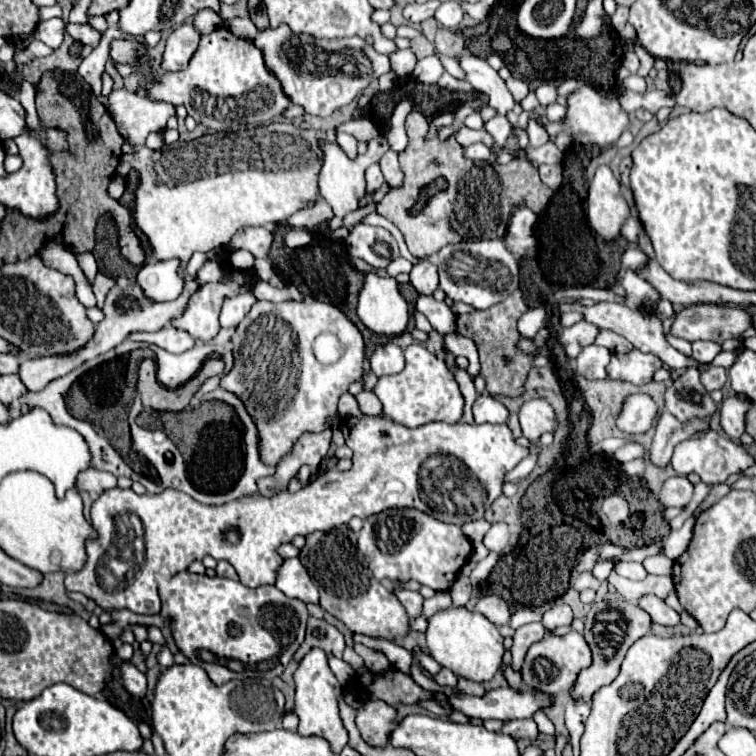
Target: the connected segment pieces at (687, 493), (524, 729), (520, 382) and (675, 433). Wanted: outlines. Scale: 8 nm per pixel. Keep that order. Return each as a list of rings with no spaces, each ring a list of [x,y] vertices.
[[[685,476],[667,478],[657,498],[663,508],[683,508],[693,498],[693,484]]]
[[[509,720],[503,724],[501,732],[513,738],[531,738],[531,740],[535,740],[539,734],[535,720]]]
[[[515,290],[511,296],[507,296],[503,302],[491,306],[489,310],[475,310],[471,314],[457,316],[457,332],[471,338],[479,350],[481,358],[481,372],[487,382],[489,394],[505,394],[505,396],[521,396],[527,372],[531,370],[533,356],[525,356],[519,352],[519,332],[517,332],[517,320],[523,312],[527,312],[527,304],[523,300],[521,290]]]
[[[663,412],[659,422],[657,422],[657,430],[655,430],[655,436],[653,436],[649,460],[655,466],[665,468],[669,464],[669,460],[671,460],[673,448],[681,440],[689,438],[693,432],[697,432],[701,428],[709,428],[709,420],[693,418],[689,422],[679,422],[671,412]]]

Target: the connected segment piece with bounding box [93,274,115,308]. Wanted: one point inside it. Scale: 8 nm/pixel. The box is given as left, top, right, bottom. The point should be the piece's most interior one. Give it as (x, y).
(102, 285)

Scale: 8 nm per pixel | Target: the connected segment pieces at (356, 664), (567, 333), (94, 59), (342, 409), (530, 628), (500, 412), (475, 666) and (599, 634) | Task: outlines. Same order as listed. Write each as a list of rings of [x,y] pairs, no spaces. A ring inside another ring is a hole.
[[[348,630],[348,633],[344,635],[346,647],[343,652],[343,660],[350,664],[355,670],[360,668],[364,665],[363,659],[354,651],[353,649],[353,639],[352,639],[353,632]]]
[[[585,320],[573,324],[571,328],[561,330],[561,334],[559,334],[559,342],[561,342],[563,348],[565,348],[567,358],[573,360],[573,358],[579,354],[581,348],[593,344],[597,332],[599,332],[599,328],[593,326],[593,324],[589,324],[589,322],[585,322]]]
[[[111,26],[97,48],[93,48],[93,52],[81,62],[79,66],[79,76],[83,76],[83,80],[93,88],[93,94],[99,98],[99,102],[107,104],[107,98],[101,94],[101,74],[105,72],[105,62],[109,58],[109,48],[111,48],[111,42],[113,40],[119,40],[119,38],[125,38],[127,34],[123,34],[117,26]]]
[[[343,394],[343,396],[341,396],[337,410],[339,410],[339,414],[341,414],[343,418],[347,418],[347,416],[361,416],[361,410],[359,410],[359,406],[357,406],[357,400],[355,400],[355,396],[351,396],[351,394]]]
[[[531,622],[531,624],[525,624],[521,628],[515,630],[513,634],[513,646],[511,646],[511,654],[513,654],[513,660],[511,660],[511,666],[513,670],[521,670],[521,664],[523,664],[523,658],[525,658],[525,652],[529,650],[529,646],[533,642],[539,642],[543,636],[545,636],[545,628],[541,622]]]
[[[481,394],[473,404],[473,416],[475,416],[475,424],[501,424],[507,420],[509,410],[501,400],[489,394]]]
[[[451,606],[433,614],[427,622],[427,648],[441,666],[471,682],[487,682],[495,676],[505,652],[503,636],[499,634],[499,628],[491,624],[483,614],[471,612],[463,606]]]
[[[605,600],[605,602],[595,602],[591,604],[587,618],[585,618],[585,640],[591,646],[593,652],[593,664],[583,670],[577,678],[577,684],[571,690],[571,696],[583,696],[589,698],[593,696],[601,686],[609,684],[615,680],[615,676],[619,674],[619,666],[627,654],[627,650],[631,648],[631,644],[635,640],[639,640],[641,636],[645,636],[651,630],[651,616],[639,606],[639,604],[631,604],[625,600]],[[607,608],[615,608],[621,612],[621,620],[607,620]]]

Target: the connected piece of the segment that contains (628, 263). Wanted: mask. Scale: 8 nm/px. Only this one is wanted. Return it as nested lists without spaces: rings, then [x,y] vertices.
[[[629,246],[629,248],[623,252],[623,256],[621,256],[621,264],[623,264],[625,268],[631,268],[631,270],[643,268],[645,262],[647,262],[647,256],[645,256],[641,250],[633,248],[633,246]]]

